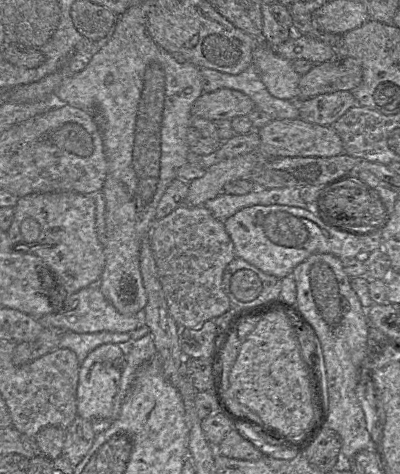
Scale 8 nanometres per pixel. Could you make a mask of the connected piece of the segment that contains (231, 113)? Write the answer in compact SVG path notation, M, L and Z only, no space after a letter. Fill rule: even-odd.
M228 88L203 92L193 103L191 114L217 122L231 120L236 116L247 116L256 108L255 103L246 94Z

